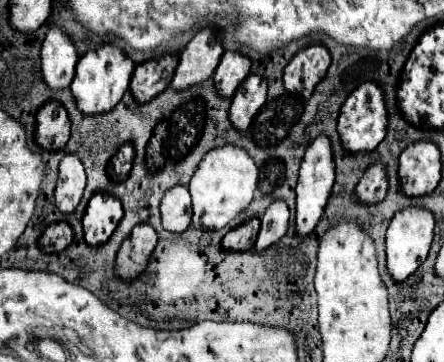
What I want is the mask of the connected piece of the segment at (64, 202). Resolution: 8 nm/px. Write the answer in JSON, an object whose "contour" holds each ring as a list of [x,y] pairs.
{"contour":[[[65,154],[59,164],[59,178],[55,188],[55,206],[63,214],[71,214],[81,202],[85,190],[85,170],[77,154]]]}

